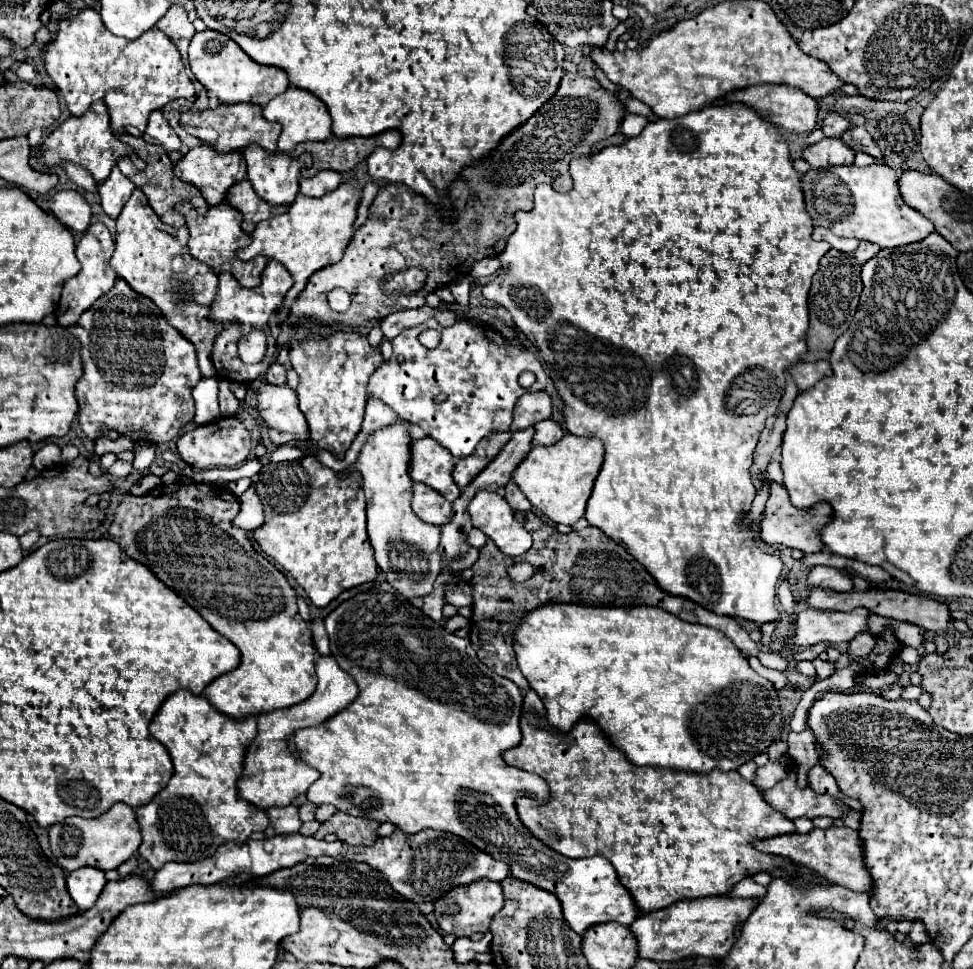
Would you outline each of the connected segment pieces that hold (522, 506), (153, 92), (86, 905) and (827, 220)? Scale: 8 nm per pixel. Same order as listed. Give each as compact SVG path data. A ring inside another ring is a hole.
M510 481L508 485L506 485L506 501L508 501L508 505L514 509L514 511L530 511L532 509L532 505L530 505L530 501L526 499L526 495L516 487L516 483L514 481Z
M82 9L76 17L58 23L58 35L54 43L46 45L42 61L52 83L62 93L70 115L80 117L94 101L102 99L108 108L112 131L128 125L144 131L152 111L162 109L174 99L196 99L180 53L164 33L150 29L134 41L120 39L104 27L100 15L92 9Z
M94 867L76 869L66 877L66 885L72 901L80 907L80 911L88 911L96 903L106 885L104 871Z
M874 163L868 167L840 165L840 167L828 167L828 169L810 169L806 175L802 175L806 209L814 219L814 225L828 227L838 237L856 237L888 249L922 241L930 233L934 233L934 223L904 203L898 191L898 179L900 179L900 173L884 163Z

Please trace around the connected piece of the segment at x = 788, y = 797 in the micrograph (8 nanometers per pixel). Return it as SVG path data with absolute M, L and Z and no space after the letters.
M796 767L786 773L782 781L778 781L772 789L762 791L766 803L784 813L790 821L798 817L816 819L816 817L832 817L842 819L848 811L848 805L838 801L832 795L818 795L810 787L800 789L796 783Z

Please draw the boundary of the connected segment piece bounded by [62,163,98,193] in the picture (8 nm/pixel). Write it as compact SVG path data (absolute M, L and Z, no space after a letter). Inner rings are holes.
M64 163L62 167L64 167L64 171L68 173L68 177L70 177L76 185L84 187L84 189L86 189L86 191L90 191L90 193L96 193L96 191L98 191L98 185L96 185L96 183L92 183L94 179L88 175L88 171L80 169L80 167L78 167L78 165L74 165L74 163Z

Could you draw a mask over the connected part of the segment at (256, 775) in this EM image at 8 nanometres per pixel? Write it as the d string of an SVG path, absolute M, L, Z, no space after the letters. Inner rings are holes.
M332 655L316 659L316 675L318 675L318 685L312 697L288 709L260 713L258 717L258 735L248 747L248 753L244 759L244 773L242 773L242 779L238 781L238 793L260 809L286 807L298 795L304 795L314 781L320 779L320 771L316 771L314 767L310 767L308 763L300 759L300 753L296 751L296 745L292 743L292 735L298 729L316 727L324 723L326 719L334 717L336 713L348 709L348 705L358 695L356 681L338 667Z

